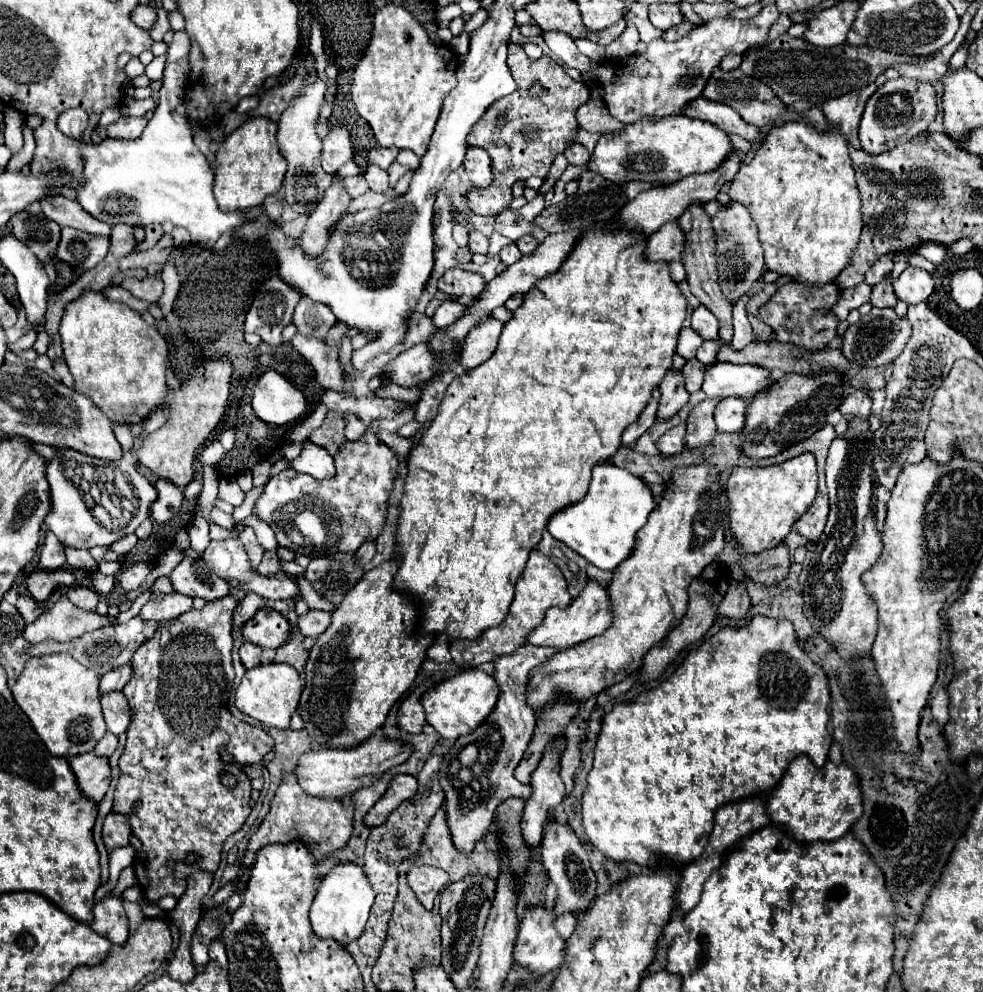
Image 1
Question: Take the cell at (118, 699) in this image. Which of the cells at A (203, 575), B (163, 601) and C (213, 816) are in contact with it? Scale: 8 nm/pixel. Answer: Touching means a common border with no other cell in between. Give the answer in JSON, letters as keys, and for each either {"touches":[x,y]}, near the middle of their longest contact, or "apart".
{"A":"apart","B":"apart","C":{"touches":[130,709]}}

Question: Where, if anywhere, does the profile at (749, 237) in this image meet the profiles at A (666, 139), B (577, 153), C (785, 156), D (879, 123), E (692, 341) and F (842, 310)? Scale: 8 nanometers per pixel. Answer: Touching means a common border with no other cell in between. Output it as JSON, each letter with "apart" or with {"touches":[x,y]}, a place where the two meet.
{"A":"apart","B":"apart","C":{"touches":[757,229]},"D":"apart","E":"apart","F":"apart"}

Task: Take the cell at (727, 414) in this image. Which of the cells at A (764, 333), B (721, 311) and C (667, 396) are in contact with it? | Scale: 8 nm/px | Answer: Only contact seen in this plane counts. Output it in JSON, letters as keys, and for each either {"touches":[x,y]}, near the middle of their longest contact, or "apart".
{"A":"apart","B":"apart","C":"apart"}

